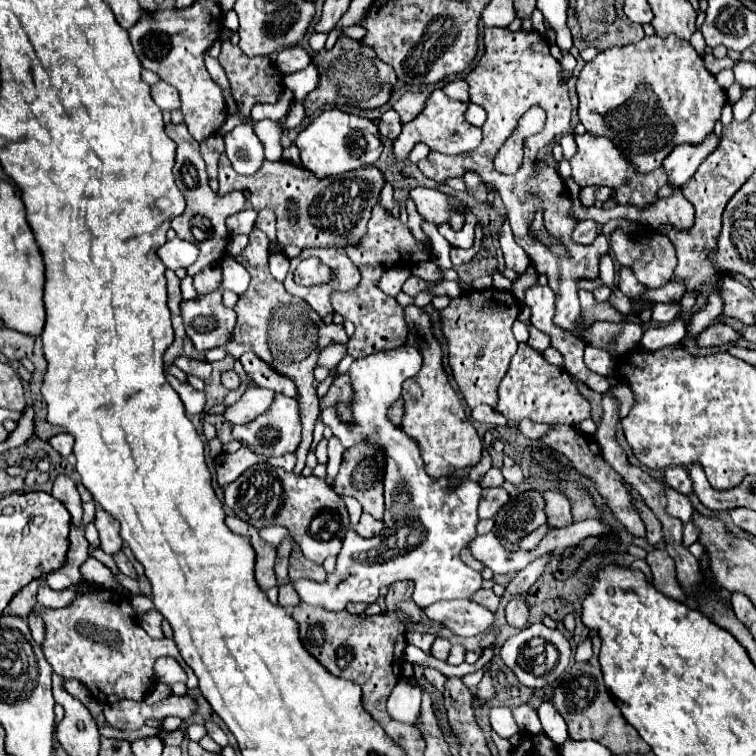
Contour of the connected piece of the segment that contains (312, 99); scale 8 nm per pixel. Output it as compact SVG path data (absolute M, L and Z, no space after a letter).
M340 37L332 47L332 51L324 51L324 49L318 51L312 63L320 71L320 83L304 99L306 115L312 115L322 107L342 107L342 105L350 105L358 109L376 109L390 99L392 67L376 59L374 51L368 47L362 47L360 41Z

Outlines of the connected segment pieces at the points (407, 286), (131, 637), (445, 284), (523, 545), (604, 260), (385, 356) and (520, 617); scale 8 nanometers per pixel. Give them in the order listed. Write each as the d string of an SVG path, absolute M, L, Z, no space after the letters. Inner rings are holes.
M410 275L408 281L402 285L402 291L404 291L406 295L410 295L410 297L414 297L418 291L424 291L424 289L426 289L426 283L424 283L422 279L414 277L414 275Z
M114 591L80 595L64 609L42 609L46 627L42 651L54 673L64 679L82 681L92 697L102 705L122 699L142 701L156 685L152 667L158 657L170 655L180 665L184 663L174 639L152 639L146 635L146 631L144 637L136 637L134 617L128 615L126 609L132 609L130 601Z
M442 281L434 287L432 291L434 295L448 295L448 297L458 297L460 295L460 287L454 281Z
M542 525L542 527L538 527L536 531L532 531L530 535L522 537L516 545L518 545L520 549L534 549L534 547L538 547L538 543L540 543L540 539L546 535L546 531L548 531L548 527Z
M604 255L600 257L600 279L612 287L612 281L614 281L614 261L610 255Z
M402 345L390 351L372 353L368 357L356 359L348 369L352 381L352 401L350 413L354 425L346 425L336 411L336 407L326 407L322 411L324 425L332 427L332 433L348 449L358 443L372 443L378 449L384 449L386 467L384 467L384 531L376 539L356 539L350 529L344 537L342 551L338 553L336 571L326 577L324 583L314 581L292 581L296 593L308 605L320 605L330 611L342 611L348 603L374 603L380 597L380 589L388 587L398 579L414 579L414 601L418 607L426 609L428 605L442 599L470 599L478 589L482 589L482 575L470 569L460 559L460 551L476 539L478 525L478 503L482 487L480 483L468 477L468 469L452 471L452 475L434 479L424 471L420 449L412 437L396 427L388 419L388 409L394 401L400 399L402 383L414 377L422 367L422 357L416 347ZM460 479L458 485L450 487L452 481ZM370 551L378 551L378 557L370 561Z
M514 597L508 605L506 605L506 621L512 627L522 629L528 621L528 607L526 601L522 597Z

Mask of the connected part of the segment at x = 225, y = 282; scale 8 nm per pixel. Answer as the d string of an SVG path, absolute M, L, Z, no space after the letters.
M231 258L225 259L221 266L223 275L221 286L226 290L238 293L238 295L244 293L244 291L248 289L251 280L246 268L238 263L238 261Z

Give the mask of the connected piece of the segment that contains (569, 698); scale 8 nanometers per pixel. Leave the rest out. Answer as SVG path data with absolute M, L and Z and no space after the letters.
M592 637L594 645L594 655L586 663L574 663L564 671L564 677L560 679L558 687L554 689L554 699L552 705L562 713L562 717L568 723L568 733L570 739L582 741L582 739L592 739L598 741L600 745L608 747L614 755L618 753L640 753L646 755L650 751L650 745L638 735L638 731L624 721L620 709L616 707L614 699L610 697L602 671L598 665L598 651L600 651L600 639Z

